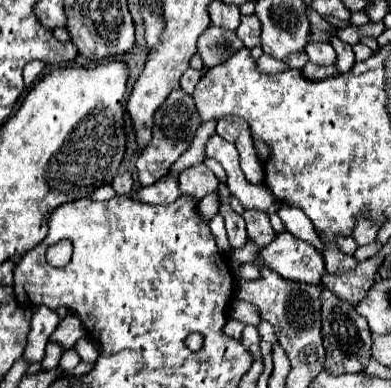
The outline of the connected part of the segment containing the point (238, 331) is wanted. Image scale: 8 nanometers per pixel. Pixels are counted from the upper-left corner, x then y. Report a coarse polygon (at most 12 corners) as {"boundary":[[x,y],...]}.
{"boundary":[[237,319],[225,323],[225,333],[241,339],[245,323]]}

